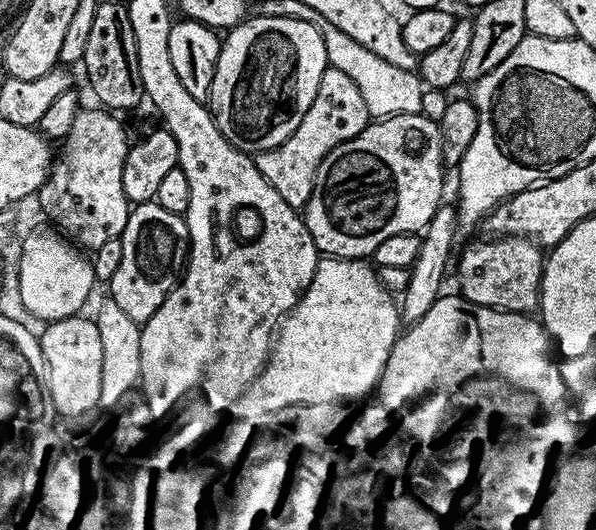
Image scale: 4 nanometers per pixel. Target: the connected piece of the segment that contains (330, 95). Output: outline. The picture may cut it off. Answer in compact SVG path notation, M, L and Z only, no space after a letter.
M328 67L320 79L316 99L312 99L312 107L308 107L308 111L304 111L304 119L300 119L300 127L296 127L296 131L292 131L292 135L288 135L288 139L275 149L253 154L254 165L260 175L276 187L276 195L280 195L284 203L299 211L305 210L324 155L328 155L332 147L360 135L371 120L368 103L364 103L364 95L360 95L356 83L352 83L344 71Z

